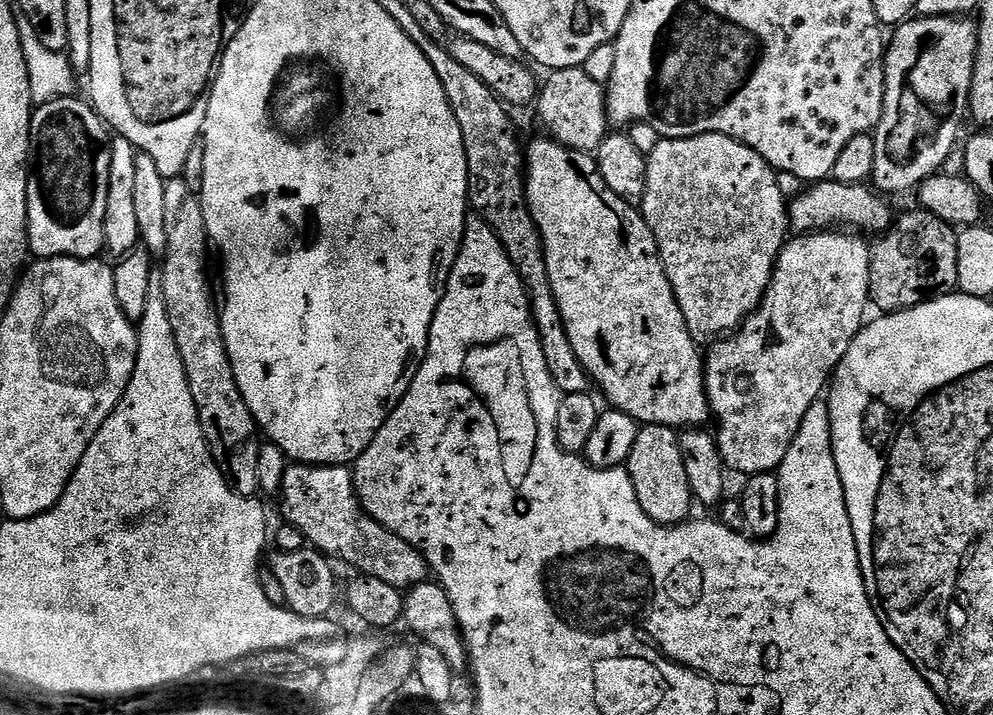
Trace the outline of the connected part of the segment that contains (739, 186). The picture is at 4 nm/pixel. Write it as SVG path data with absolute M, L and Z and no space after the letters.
M707 132L701 136L687 136L677 140L662 138L658 142L658 146L654 147L653 152L646 157L648 169L646 170L646 186L642 199L644 220L650 226L660 247L660 257L664 263L670 286L674 290L674 298L686 318L686 326L697 338L703 338L703 336L716 338L721 334L728 334L739 329L740 325L755 312L756 307L764 300L766 290L772 281L772 274L776 270L776 260L790 239L789 201L786 196L784 200L785 189L776 180L776 172L750 146L746 146L741 140L735 140L717 132Z

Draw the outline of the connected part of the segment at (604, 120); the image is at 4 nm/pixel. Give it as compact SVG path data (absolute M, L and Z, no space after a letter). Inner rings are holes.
M583 67L555 69L547 76L549 78L543 83L536 100L547 133L573 151L595 153L610 130L605 87L586 74Z

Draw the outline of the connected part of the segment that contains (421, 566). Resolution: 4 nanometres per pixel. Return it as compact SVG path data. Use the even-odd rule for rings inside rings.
M293 463L283 475L278 498L282 500L283 521L300 530L305 541L315 550L331 559L338 558L356 568L361 575L377 578L395 589L407 591L414 585L425 583L430 576L428 563L416 547L386 530L361 506L356 494L355 477L347 465L310 465Z

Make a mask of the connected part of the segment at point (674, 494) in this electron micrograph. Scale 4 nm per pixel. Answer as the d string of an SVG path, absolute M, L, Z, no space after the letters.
M645 424L641 427L634 450L628 459L628 483L634 486L638 506L644 515L659 524L683 524L693 515L694 497L690 490L690 478L686 476L686 462L682 458L682 446L677 429L664 424Z

